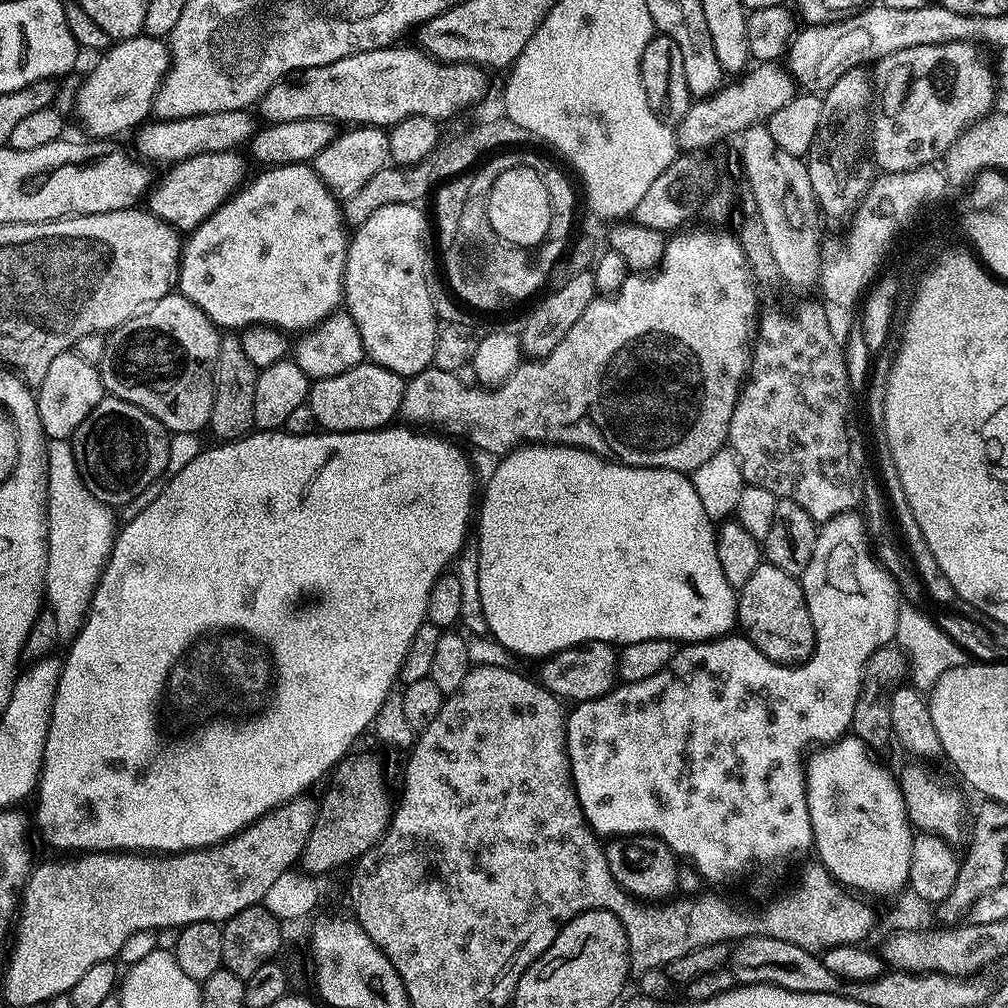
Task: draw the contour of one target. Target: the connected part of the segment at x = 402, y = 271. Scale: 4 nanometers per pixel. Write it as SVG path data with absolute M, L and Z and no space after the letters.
M388 204L374 211L351 233L344 267L343 303L362 334L367 359L405 378L433 367L438 323L428 289L428 252L424 249L428 220L422 208Z

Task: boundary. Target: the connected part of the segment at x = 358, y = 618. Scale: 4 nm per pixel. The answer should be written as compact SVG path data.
M389 426L389 427L386 427L386 428L375 428L375 429L374 429L374 430L370 430L370 431L369 431L369 432L325 432L325 431L323 431L323 430L317 430L317 431L315 431L315 432L311 432L311 434L310 434L310 435L308 435L308 436L295 436L295 435L294 435L294 434L290 434L290 433L289 433L289 432L286 432L286 431L283 431L283 430L256 430L256 431L253 431L253 432L252 432L252 433L251 433L251 434L249 434L249 435L246 435L246 436L244 436L244 437L243 437L243 438L241 438L241 440L230 440L230 441L227 441L227 442L220 442L220 443L217 443L217 444L216 444L216 445L215 445L215 446L216 446L216 447L217 447L217 448L208 448L208 449L206 449L206 450L205 450L205 452L200 452L200 453L198 453L198 454L197 454L197 456L196 456L196 457L194 457L194 458L193 458L193 460L192 460L192 461L190 461L190 462L189 462L189 464L188 464L188 465L186 465L186 466L185 466L185 468L184 468L184 469L182 469L182 470L181 470L181 472L176 472L176 473L174 473L174 472L175 472L175 471L173 471L173 472L172 472L172 473L171 473L171 476L172 476L172 475L173 475L173 476L172 476L172 481L170 481L170 482L169 482L169 484L168 484L168 485L166 485L166 486L165 486L165 488L164 488L164 489L162 489L162 490L161 490L161 492L160 492L160 493L158 493L158 494L157 494L157 496L156 496L156 497L154 497L154 498L153 498L153 500L152 500L152 501L150 501L150 502L149 502L149 504L148 504L148 505L146 505L146 506L145 506L145 508L144 508L144 509L142 509L142 510L141 510L141 512L140 512L140 513L138 513L138 514L137 514L137 516L136 516L136 517L134 517L134 518L133 518L133 520L132 520L132 521L130 521L130 522L129 522L129 524L128 524L128 525L126 525L126 526L125 526L125 528L124 528L124 525L123 525L123 527L121 527L121 528L120 528L120 529L119 529L119 531L117 531L117 533L116 533L116 538L115 538L115 540L113 540L113 542L112 542L112 553L110 553L110 555L108 555L108 563L107 563L107 564L105 564L105 566L104 566L104 573L103 573L103 574L101 574L101 576L100 576L100 581L99 581L99 582L98 582L98 586L97 586L97 587L96 587L96 593L95 593L95 594L93 594L93 596L92 596L92 604L91 604L91 606L89 606L89 607L88 607L88 616L87 616L87 617L86 617L86 618L85 618L85 619L84 619L84 624L83 624L83 626L82 626L82 627L81 627L81 628L80 628L80 630L79 630L79 632L77 632L77 633L76 633L76 635L75 635L75 636L73 636L73 637L71 637L71 640L70 640L70 643L69 643L69 644L72 644L72 645L70 645L70 646L69 646L69 648L68 648L68 657L67 657L67 656L66 656L66 655L65 655L65 656L64 656L64 657L63 657L63 660L62 660L62 663L61 663L61 666L60 666L60 677L59 677L59 678L58 678L58 686L57 686L57 687L56 687L56 697L55 697L55 698L54 698L54 702L53 702L53 703L52 703L52 713L51 713L51 714L50 714L50 726L49 726L49 727L48 727L48 733L47 733L47 734L46 734L46 746L45 746L45 747L44 747L44 764L43 764L43 765L42 765L42 766L41 766L41 768L40 768L40 778L39 778L39 781L38 781L38 796L39 796L39 792L40 792L40 801L38 801L38 802L37 802L37 804L36 804L36 824L37 824L37 826L38 826L38 827L40 827L40 832L41 832L41 834L42 834L42 835L44 835L44 840L45 840L45 842L46 842L46 843L48 843L48 844L49 844L49 846L50 846L50 847L52 847L52 848L65 848L65 850L66 850L66 851L68 851L68 852L65 852L65 853L68 853L68 854L87 854L87 853L89 853L89 852L115 852L115 853L119 853L119 852L120 852L120 851L121 851L121 850L147 850L147 851L148 851L148 852L149 852L149 853L152 853L152 854L175 854L175 853L177 853L177 852L194 852L194 851L196 851L196 849L198 849L198 848L210 848L210 847L213 847L213 846L215 846L215 845L218 845L218 844L223 844L223 843L224 843L224 842L225 842L225 841L227 841L227 840L229 840L229 839L231 839L231 837L232 837L232 836L237 836L237 834L238 834L238 833L239 833L239 832L243 832L243 831L244 831L244 829L246 829L246 828L249 828L249 827L251 827L251 825L252 825L252 824L254 824L254 823L256 823L256 821L257 821L257 820L260 820L260 819L261 819L261 818L262 818L262 817L263 817L263 816L267 816L267 815L268 815L268 814L269 814L269 813L271 813L271 812L273 812L273 811L275 811L275 809L276 809L276 808L281 808L281 807L283 807L283 805L284 805L284 804L289 804L289 803L291 803L291 801L292 801L292 800L295 800L295 799L297 799L297 798L300 798L300 797L303 797L303 796L304 796L304 795L305 795L305 793L307 793L307 792L304 792L304 791L306 791L306 790L307 790L307 788L308 788L308 787L310 787L310 786L311 786L311 784L316 784L316 783L318 783L318 782L319 782L319 780L320 780L320 779L322 779L322 780L321 780L321 781L323 781L323 780L324 780L324 779L325 779L325 777L327 777L327 776L328 776L328 775L329 775L329 773L331 773L331 771L332 771L332 769L333 769L333 768L335 768L335 767L336 767L336 765L337 765L337 764L339 764L339 763L340 763L340 761L341 761L341 760L343 760L343 759L344 759L344 757L345 757L345 756L347 756L347 755L349 755L349 753L351 753L351 752L352 752L352 751L353 751L353 748L352 748L352 743L354 743L354 742L355 742L355 740L356 740L356 739L358 739L358 738L359 738L359 736L360 736L360 735L362 735L362 734L363 734L363 732L364 732L364 731L366 731L366 730L367 730L367 728L368 728L368 731L369 731L369 729L371 729L371 728L372 728L372 727L373 727L373 725L375 725L375 723L376 723L376 715L377 715L377 714L378 714L378 712L379 712L379 711L380 711L380 710L382 710L382 706L383 706L383 705L384 705L384 704L385 704L385 703L386 703L386 702L387 702L387 701L388 701L388 698L389 698L389 696L391 696L391 695L393 695L393 692L394 692L394 689L395 689L395 688L392 688L392 687L394 687L394 686L395 686L395 684L398 684L398 681L399 681L399 680L400 680L400 671L401 671L401 670L402 670L402 668L403 668L403 666L404 666L404 663L405 663L405 662L406 662L406 656L407 656L407 654L408 654L408 651L409 651L409 650L410 650L410 644L411 644L411 642L412 642L412 639L413 639L413 638L414 638L414 636L415 636L415 635L416 635L416 634L418 634L418 630L419 630L419 629L420 629L420 628L421 628L421 626L422 626L422 625L424 625L424 624L425 624L425 623L426 623L426 621L427 621L427 619L428 619L428 603L429 603L429 602L430 602L430 596L431 596L431 594L432 594L432 591L433 591L433 590L434 590L434 588L435 588L435 586L436 586L436 582L437 582L437 580L439 580L439 579L440 579L440 578L441 578L441 577L442 577L442 576L444 576L444 575L445 575L445 573L447 573L447 572L448 572L448 571L449 571L449 568L450 568L450 565L451 565L451 564L452 564L452 563L453 563L453 561L455 561L455 560L456 560L456 559L457 559L457 557L459 557L459 556L460 556L460 555L461 555L461 553L463 553L463 552L464 552L464 551L465 551L465 548L466 548L466 545L464 545L464 543L466 543L466 542L467 542L467 540L468 540L468 527L470 527L470 526L471 526L471 524L472 524L472 527L473 527L473 524L474 524L474 509L475 509L475 508L476 508L476 507L477 507L477 504L478 504L478 484L477 484L477 488L476 488L476 472L475 472L475 470L474 470L474 469L472 469L472 464L471 464L471 462L470 462L470 461L468 461L468 456L467 456L467 454L466 454L466 453L464 453L464 452L463 452L463 450L462 450L462 449L460 449L460 448L459 448L459 446L458 446L458 445L456 445L456 444L451 444L451 442L450 442L450 441L448 441L448 440L447 440L447 439L449 439L449 437L448 437L448 436L447 436L447 435L444 435L444 434L441 434L441 435L442 435L442 436L435 436L435 434L434 434L434 433L432 433L432 432L435 432L435 431L432 431L432 430L422 430L422 431L426 431L426 432L415 432L415 430L414 430L414 429L416 429L416 428L415 428L415 427L412 427L412 426L404 426L404 427L408 427L408 428L396 428L396 427L397 427L397 426Z

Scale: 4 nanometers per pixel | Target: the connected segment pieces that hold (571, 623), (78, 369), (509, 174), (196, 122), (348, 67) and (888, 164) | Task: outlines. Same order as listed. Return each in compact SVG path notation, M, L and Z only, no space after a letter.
M527 444L515 448L499 461L488 485L483 485L482 501L478 506L480 541L474 545L478 558L478 594L482 598L482 614L486 614L488 636L496 639L508 652L529 656L543 661L568 648L587 644L589 640L601 640L613 646L642 642L650 638L674 640L684 644L698 644L701 640L714 640L729 635L737 627L737 589L726 582L722 566L718 563L714 522L702 507L702 498L694 490L691 479L683 472L665 468L635 468L629 464L617 464L581 448L566 448L561 444Z
M75 350L58 354L46 369L46 378L35 389L36 405L42 422L42 430L48 440L68 440L86 422L90 410L104 399L104 383L99 367L80 357Z
M520 167L498 174L494 186L488 191L488 217L490 226L507 244L517 244L519 248L533 249L548 240L550 230L550 194L546 192L546 182L533 168Z
M222 110L214 114L194 114L177 120L153 119L135 129L136 152L141 161L153 160L156 164L171 166L186 158L194 158L198 154L218 154L219 152L235 152L247 145L258 127L258 120L251 111Z
M389 46L355 52L353 56L338 58L338 62L330 62L326 66L305 68L295 77L279 80L258 101L258 116L261 121L298 122L299 120L314 119L335 122L340 126L375 126L387 129L393 124L402 122L402 118L425 116L437 122L445 122L455 112L482 99L488 92L488 80L483 71L470 64L446 64L432 59L427 52L419 47L400 48Z
M950 40L945 44L910 46L889 56L881 56L874 68L877 81L884 83L884 116L877 115L870 132L870 152L876 155L881 173L909 172L926 168L942 160L944 149L955 142L968 128L993 111L998 93L998 76L984 61L981 45L971 40Z

